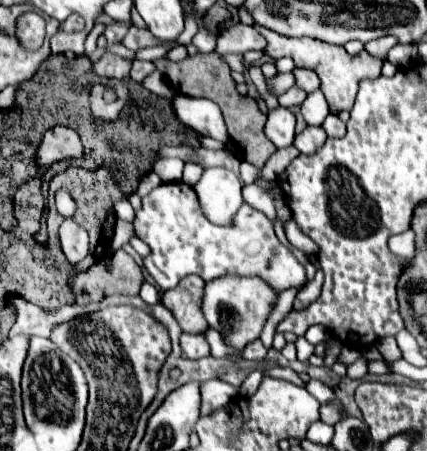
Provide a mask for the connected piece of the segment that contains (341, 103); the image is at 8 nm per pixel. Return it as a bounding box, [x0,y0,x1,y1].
[254,24,382,114]

